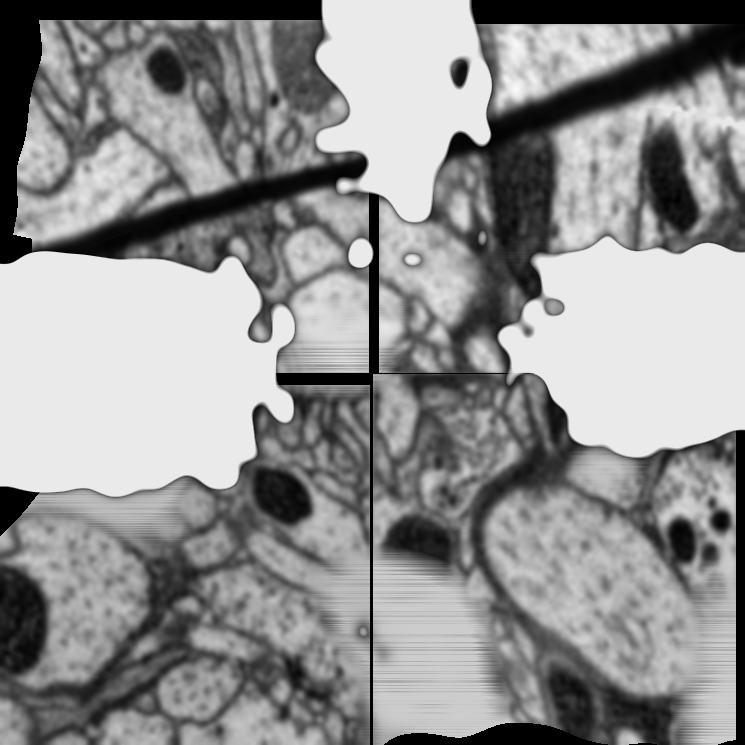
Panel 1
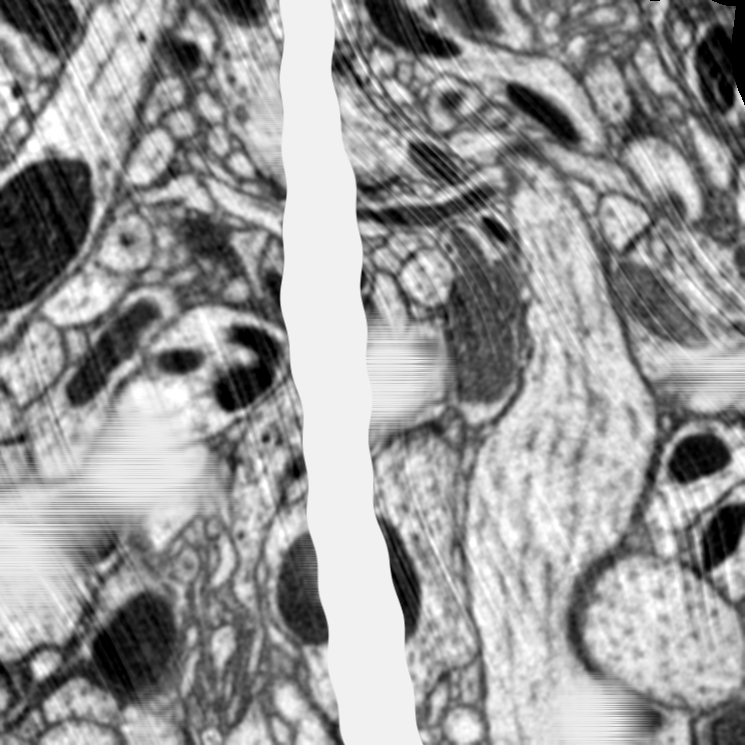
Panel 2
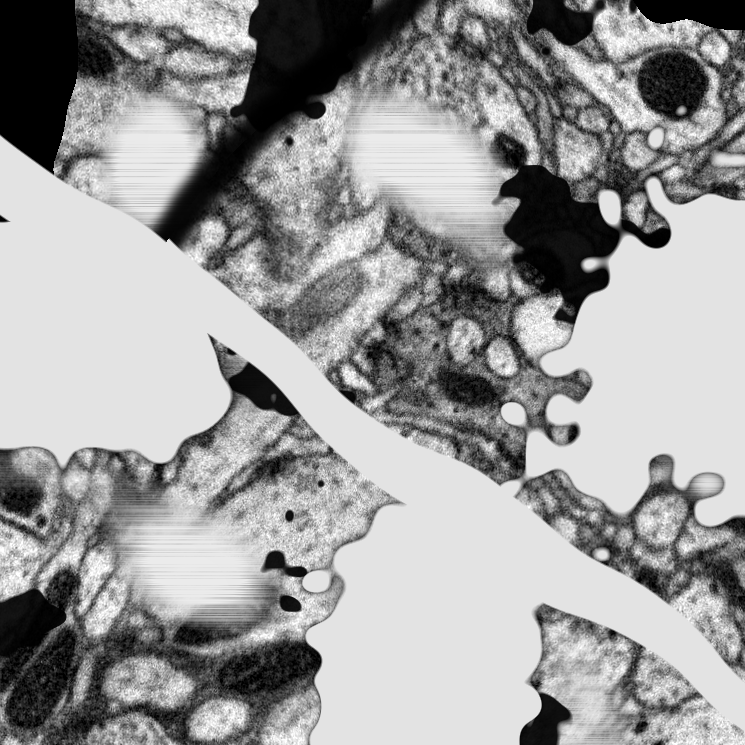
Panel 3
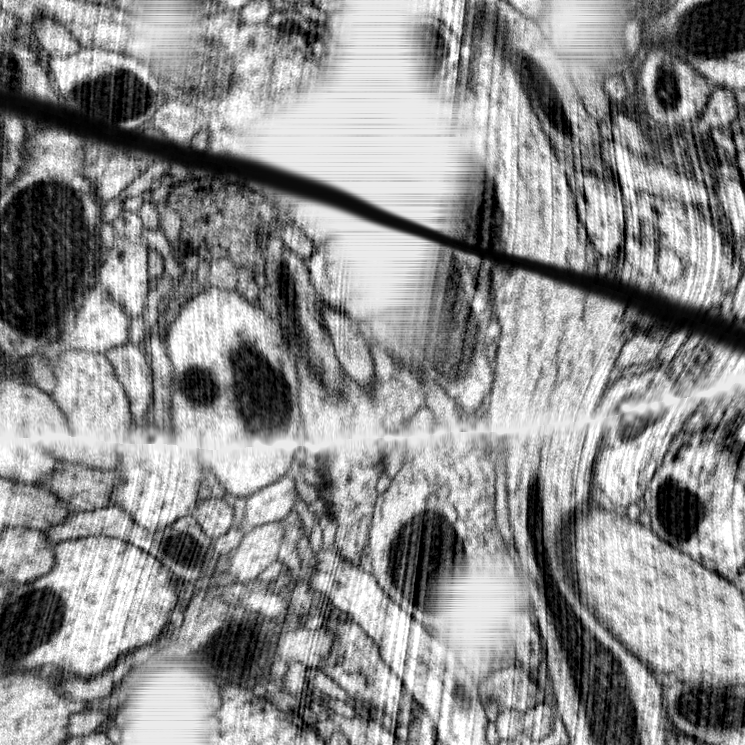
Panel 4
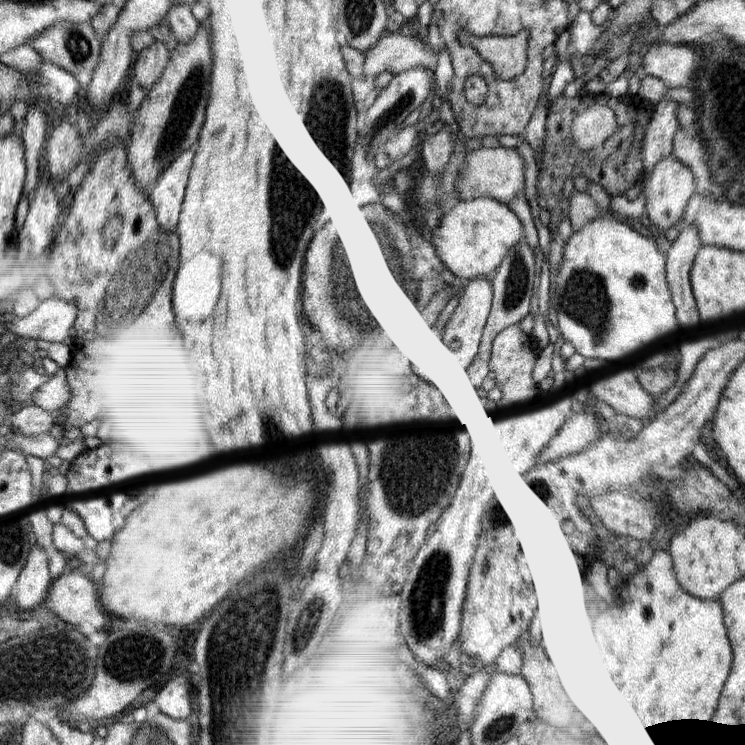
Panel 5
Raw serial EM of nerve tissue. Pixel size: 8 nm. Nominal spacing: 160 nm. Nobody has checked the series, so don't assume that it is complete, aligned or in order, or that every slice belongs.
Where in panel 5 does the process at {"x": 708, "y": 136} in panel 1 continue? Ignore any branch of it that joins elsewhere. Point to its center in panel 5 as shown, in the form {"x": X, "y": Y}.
{"x": 147, "y": 69}

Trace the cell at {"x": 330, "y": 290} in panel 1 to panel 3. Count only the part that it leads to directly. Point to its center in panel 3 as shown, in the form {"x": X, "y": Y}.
{"x": 556, "y": 331}

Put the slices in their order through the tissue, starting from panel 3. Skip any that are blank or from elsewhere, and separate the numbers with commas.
3, 1, 5, 4, 2

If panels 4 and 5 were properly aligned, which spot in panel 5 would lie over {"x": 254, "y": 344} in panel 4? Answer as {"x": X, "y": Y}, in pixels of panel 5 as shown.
{"x": 562, "y": 263}

